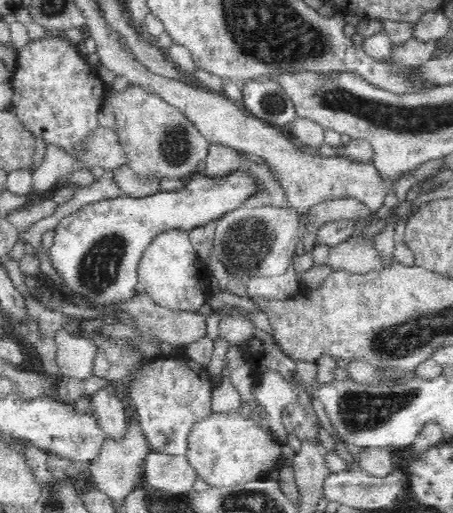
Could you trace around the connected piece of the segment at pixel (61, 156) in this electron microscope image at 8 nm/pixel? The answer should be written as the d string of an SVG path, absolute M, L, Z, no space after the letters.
M47 143L44 163L33 175L33 189L39 192L50 190L57 180L72 170L83 169L56 143Z

